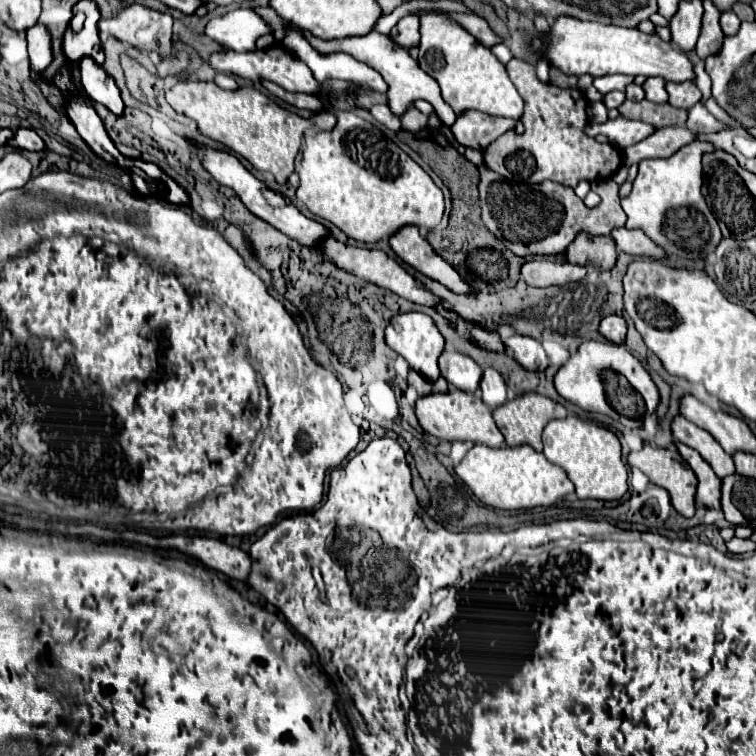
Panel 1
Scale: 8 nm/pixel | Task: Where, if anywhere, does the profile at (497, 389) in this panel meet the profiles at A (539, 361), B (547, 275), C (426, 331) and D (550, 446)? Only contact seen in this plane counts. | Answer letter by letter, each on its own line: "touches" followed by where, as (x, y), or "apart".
A: apart
B: apart
C: apart
D: apart

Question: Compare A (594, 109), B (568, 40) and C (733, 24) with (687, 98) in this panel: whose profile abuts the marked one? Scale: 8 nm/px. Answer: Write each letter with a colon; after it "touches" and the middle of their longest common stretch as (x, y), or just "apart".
A: apart
B: touches (679, 81)
C: apart

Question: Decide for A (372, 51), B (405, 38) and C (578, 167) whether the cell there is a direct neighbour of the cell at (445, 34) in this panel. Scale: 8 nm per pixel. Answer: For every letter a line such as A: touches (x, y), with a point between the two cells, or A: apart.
A: touches (439, 88)
B: touches (419, 30)
C: touches (516, 89)

